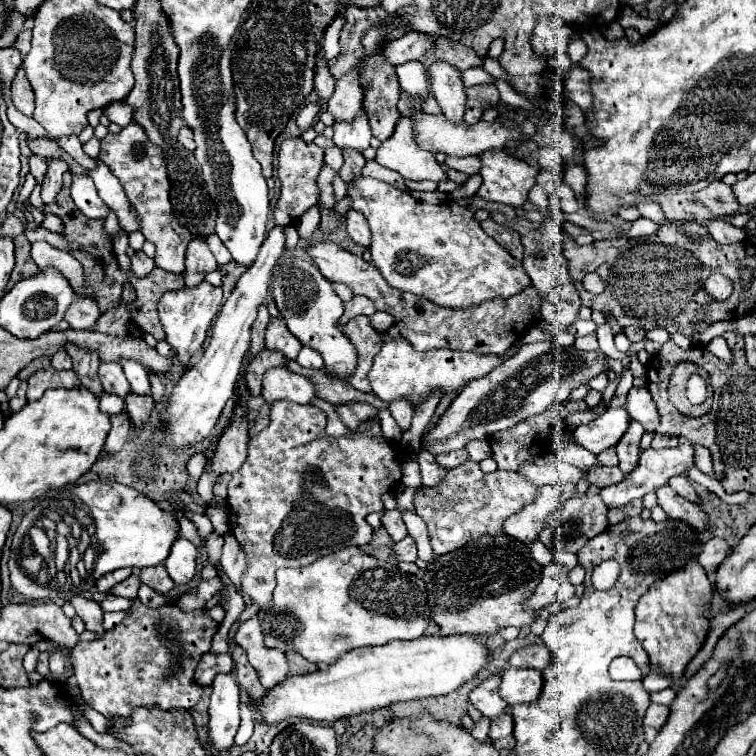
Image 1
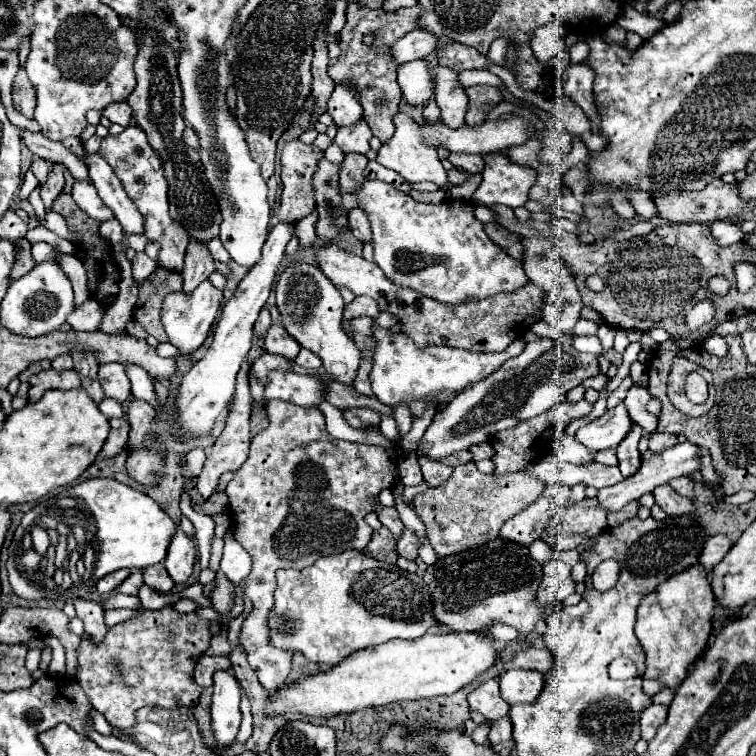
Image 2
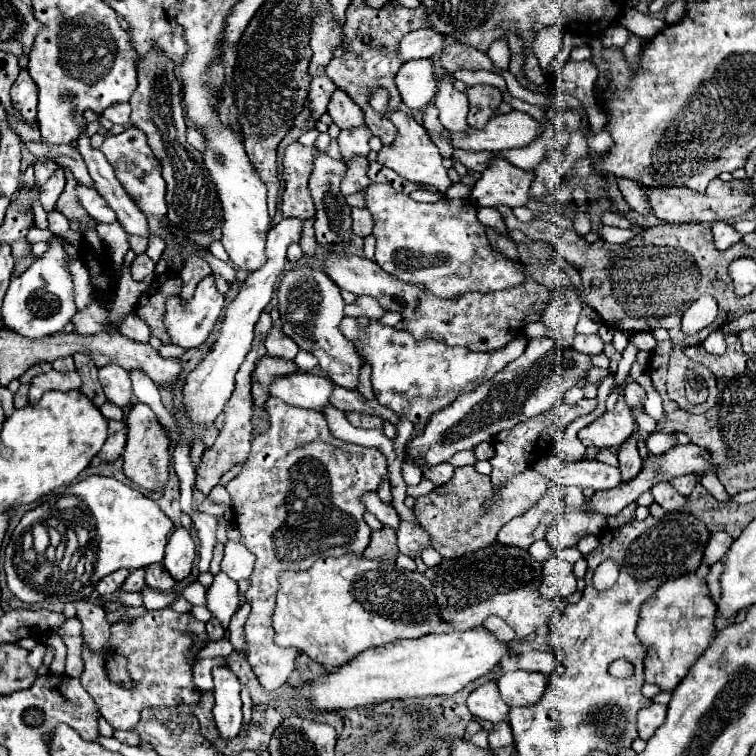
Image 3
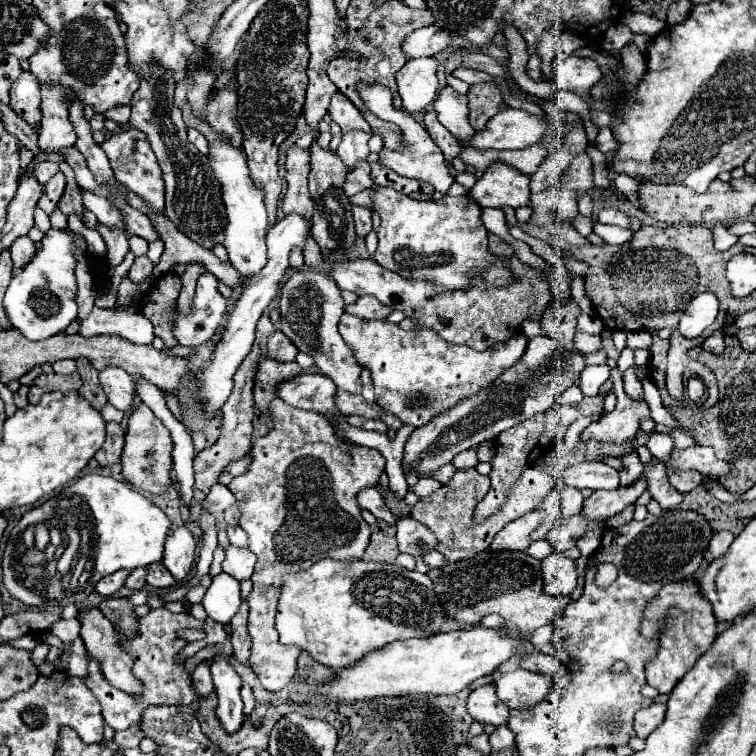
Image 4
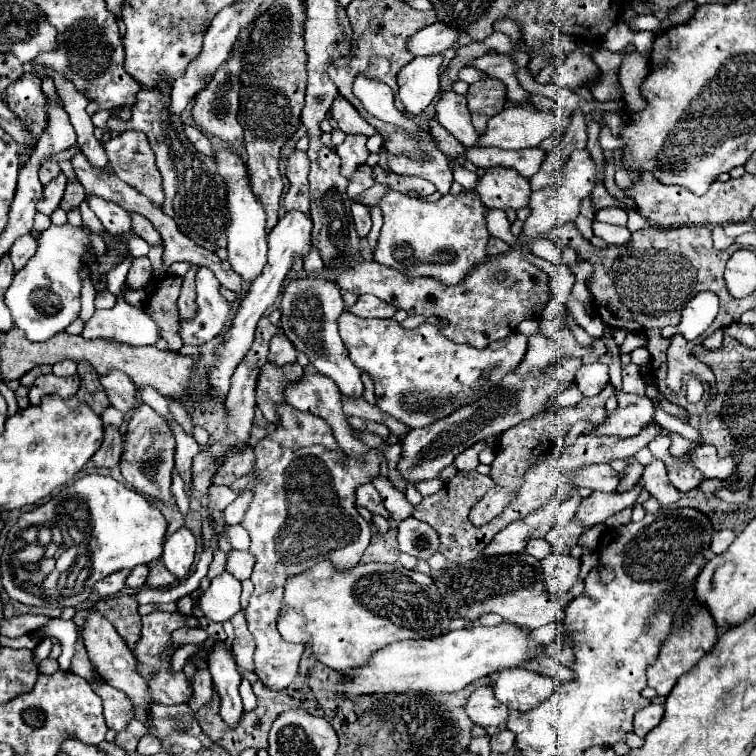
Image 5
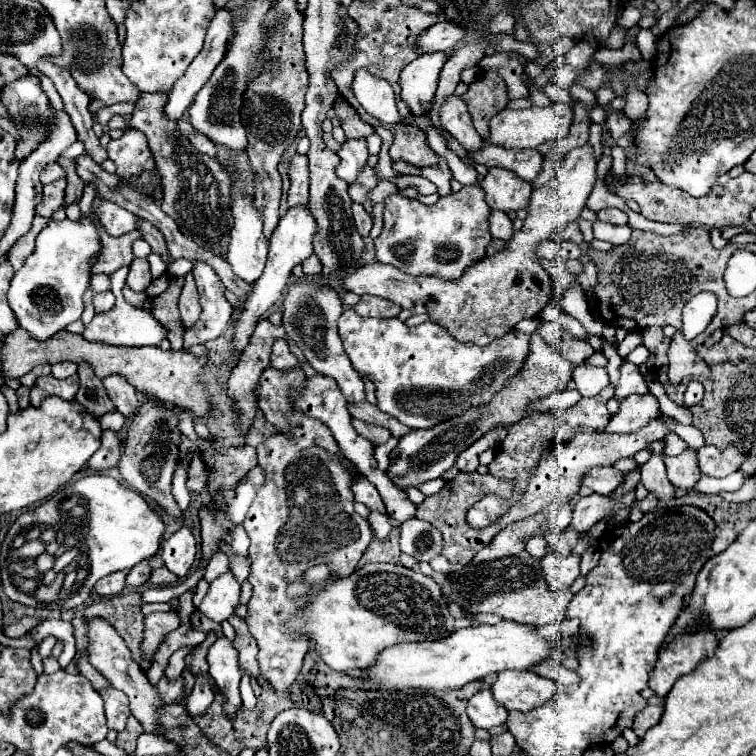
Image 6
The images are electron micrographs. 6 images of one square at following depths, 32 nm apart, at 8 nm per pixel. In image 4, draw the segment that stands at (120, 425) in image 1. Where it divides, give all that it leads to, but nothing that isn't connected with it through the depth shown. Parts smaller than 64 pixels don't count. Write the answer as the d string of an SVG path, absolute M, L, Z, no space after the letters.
M110 422L106 426L106 442L96 452L94 460L98 462L98 466L114 466L116 462L120 462L122 448L124 448L124 430L120 424Z

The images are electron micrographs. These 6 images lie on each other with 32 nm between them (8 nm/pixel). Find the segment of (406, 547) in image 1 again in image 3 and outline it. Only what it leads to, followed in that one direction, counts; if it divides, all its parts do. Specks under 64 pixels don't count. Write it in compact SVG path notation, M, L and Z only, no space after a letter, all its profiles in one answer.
M404 520L400 522L400 526L398 526L398 550L402 554L416 558L428 546L432 546L432 538L426 532L426 528L422 528L420 524L404 522Z

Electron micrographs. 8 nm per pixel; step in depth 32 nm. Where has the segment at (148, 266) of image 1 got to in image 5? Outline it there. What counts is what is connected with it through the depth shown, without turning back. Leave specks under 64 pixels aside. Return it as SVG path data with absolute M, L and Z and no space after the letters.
M146 256L144 258L134 258L132 266L130 266L130 272L128 272L128 278L126 278L126 284L132 290L142 290L142 288L148 286L150 280L152 280L150 260Z

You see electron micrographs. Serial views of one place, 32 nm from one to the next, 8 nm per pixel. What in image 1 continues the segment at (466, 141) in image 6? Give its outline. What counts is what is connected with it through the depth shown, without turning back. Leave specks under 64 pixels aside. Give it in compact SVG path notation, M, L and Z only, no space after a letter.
M438 60L428 68L428 74L430 74L430 84L432 84L430 90L434 92L434 98L438 100L442 114L452 124L462 122L464 112L466 112L466 92L460 80L460 70Z

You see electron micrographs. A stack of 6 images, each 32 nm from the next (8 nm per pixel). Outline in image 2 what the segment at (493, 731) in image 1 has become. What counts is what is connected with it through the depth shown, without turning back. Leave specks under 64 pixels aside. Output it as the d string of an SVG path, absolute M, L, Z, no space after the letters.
M504 718L504 720L500 720L500 722L494 722L494 724L490 726L490 736L488 736L488 740L490 740L490 746L492 746L492 748L496 748L496 746L502 744L502 742L510 742L510 740L512 740L512 724L510 724L510 720Z

